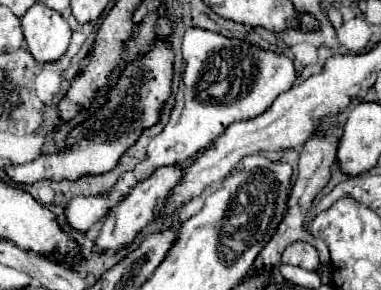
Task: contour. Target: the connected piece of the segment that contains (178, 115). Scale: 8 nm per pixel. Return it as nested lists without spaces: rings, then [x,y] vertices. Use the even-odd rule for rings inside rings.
[[[190,28],[184,34],[182,56],[186,60],[182,74],[182,92],[178,88],[176,104],[170,112],[168,124],[148,144],[148,156],[132,172],[122,174],[108,194],[72,198],[66,208],[66,222],[72,228],[88,232],[98,220],[108,214],[112,206],[122,200],[124,194],[130,192],[138,180],[150,176],[158,166],[184,162],[196,152],[212,146],[230,124],[260,116],[282,92],[290,90],[298,78],[294,62],[288,56],[274,54],[254,44],[246,44],[244,40],[226,38],[202,28]]]

